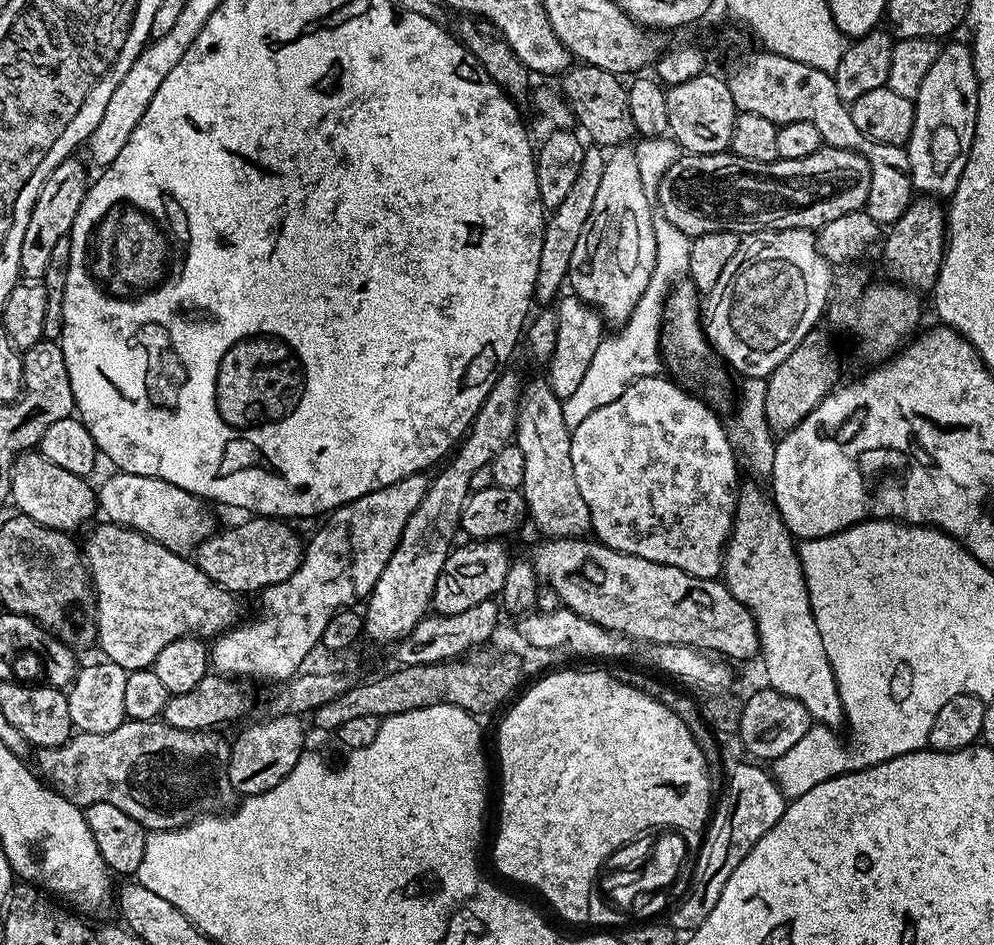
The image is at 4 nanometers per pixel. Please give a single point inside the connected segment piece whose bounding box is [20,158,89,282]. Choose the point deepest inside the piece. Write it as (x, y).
(62, 194)

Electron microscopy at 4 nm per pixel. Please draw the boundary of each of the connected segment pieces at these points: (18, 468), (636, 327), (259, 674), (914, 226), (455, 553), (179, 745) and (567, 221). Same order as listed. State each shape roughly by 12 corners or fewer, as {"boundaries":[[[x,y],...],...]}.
{"boundaries":[[[21,452],[10,474],[15,511],[75,533],[98,512],[89,481]],[[653,215],[654,274],[562,401],[571,429],[637,376],[661,375],[660,323],[692,237]],[[429,481],[327,513],[260,620],[211,641],[211,671],[283,682],[326,622],[372,593]],[[913,199],[882,240],[895,283],[931,293],[944,261],[945,205]],[[503,539],[453,547],[431,607],[462,614],[499,597],[510,563]],[[125,719],[39,749],[81,809],[169,832],[223,813],[229,737]],[[585,147],[582,170],[545,219],[537,305],[565,291],[570,258],[594,210],[603,147]]]}

